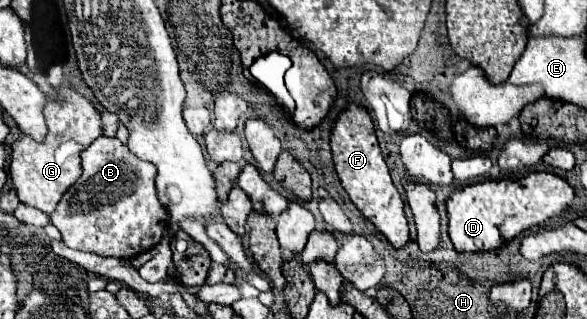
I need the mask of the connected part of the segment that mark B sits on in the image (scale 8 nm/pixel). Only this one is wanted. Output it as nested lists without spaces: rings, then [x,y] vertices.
[[[99,136],[89,144],[83,150],[81,160],[83,174],[67,194],[63,194],[51,214],[51,222],[61,232],[63,242],[75,250],[121,260],[131,260],[137,254],[155,248],[169,226],[167,208],[157,198],[157,168],[151,162],[137,158],[117,138],[107,136]]]

